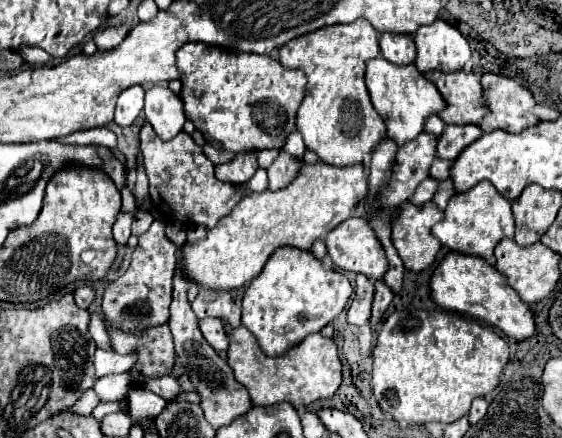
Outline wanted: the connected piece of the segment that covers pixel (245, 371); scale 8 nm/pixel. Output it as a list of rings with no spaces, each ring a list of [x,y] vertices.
[[[226,324],[226,330],[230,336],[228,364],[234,370],[234,378],[248,390],[254,406],[290,402],[296,410],[300,410],[316,400],[332,398],[342,382],[342,364],[332,338],[310,334],[302,344],[298,344],[298,348],[292,348],[286,356],[270,358],[260,350],[256,338],[244,326],[234,330]]]

